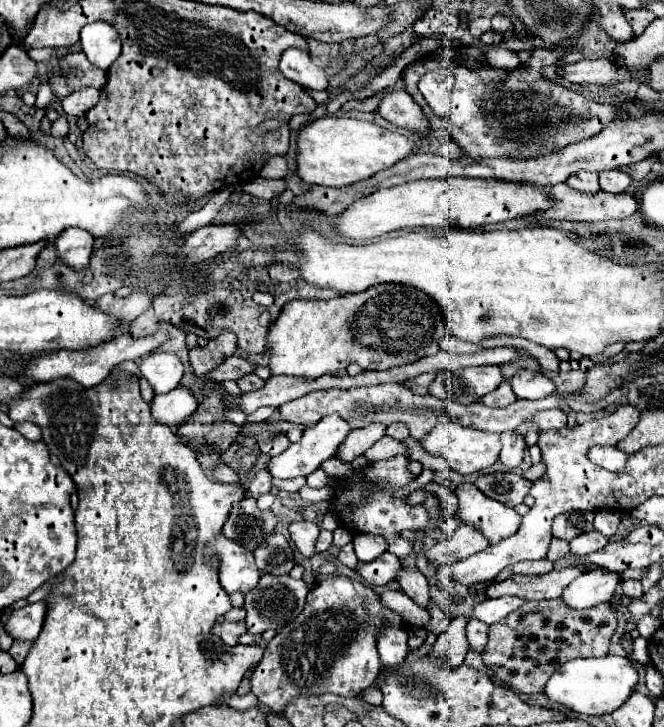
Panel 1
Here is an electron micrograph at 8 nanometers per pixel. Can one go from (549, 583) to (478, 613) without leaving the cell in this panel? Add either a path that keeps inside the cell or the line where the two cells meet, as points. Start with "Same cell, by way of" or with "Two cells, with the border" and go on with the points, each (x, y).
Two cells, with the border (483, 597), (494, 599), (497, 597), (515, 596), (520, 597), (521, 599), (526, 599), (526, 602)

